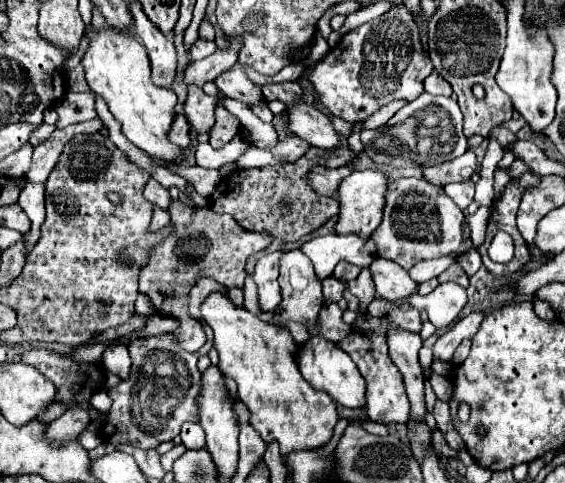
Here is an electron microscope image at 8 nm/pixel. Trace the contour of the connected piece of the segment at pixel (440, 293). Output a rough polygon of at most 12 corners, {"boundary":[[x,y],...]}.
{"boundary":[[440,283],[410,303],[438,327],[450,325],[466,305],[466,289]]}

